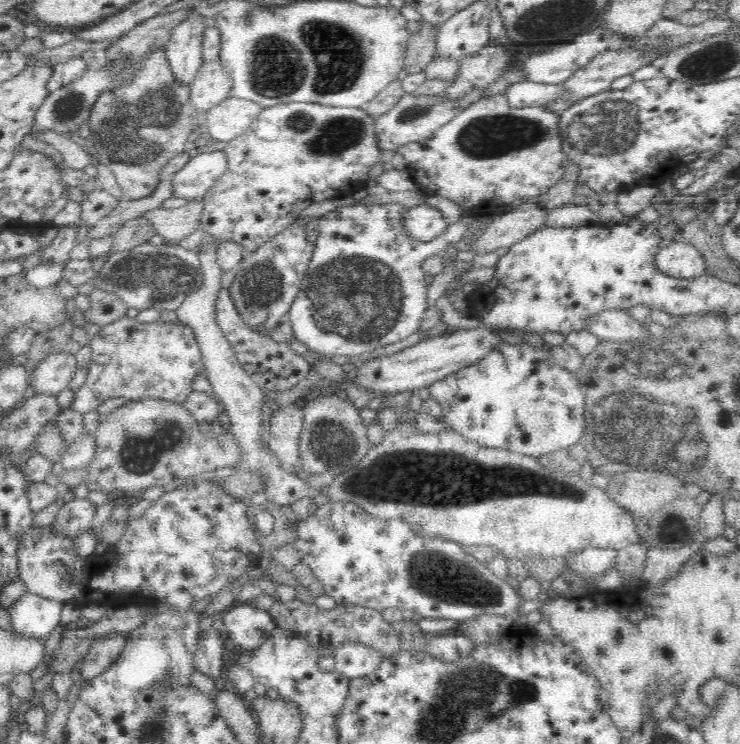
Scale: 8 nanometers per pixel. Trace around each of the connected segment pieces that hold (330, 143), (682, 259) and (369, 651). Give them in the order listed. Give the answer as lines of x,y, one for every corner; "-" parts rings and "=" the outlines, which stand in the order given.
286,102
286,104
272,106
272,108
264,108
244,134
240,134
240,136
221,147
226,153
228,168
226,168
226,174
222,174
202,198
201,228
213,238
220,240
220,242
237,242
245,248
246,253
254,252
259,246
266,244
268,240
272,240
280,232
286,230
295,218
299,218
300,215
308,212
318,211
326,199
333,198
335,191
350,190
350,188
358,186
360,182
369,180
368,172
370,172
370,168
381,160
381,150
378,148
375,134
376,122
376,118
368,114
363,108
324,106
323,104
314,104
312,102
=
670,242
655,256
655,267
658,272
668,277
693,280
705,274
704,257
690,244
=
344,644
334,652
336,670
348,678
364,678
382,662
382,654
363,644

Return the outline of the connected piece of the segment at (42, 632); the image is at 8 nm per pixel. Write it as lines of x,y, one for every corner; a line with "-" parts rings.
29,590
6,610
17,634
48,645
53,644
59,635
61,620
68,612
65,605

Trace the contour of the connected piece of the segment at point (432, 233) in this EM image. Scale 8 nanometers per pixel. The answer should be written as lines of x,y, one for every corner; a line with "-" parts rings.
433,201
429,204
414,206
414,208
406,208
400,224
406,228
406,233
412,239
424,242
440,236
449,225

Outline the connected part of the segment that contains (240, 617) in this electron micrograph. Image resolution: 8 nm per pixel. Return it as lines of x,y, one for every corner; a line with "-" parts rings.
236,602
238,604
232,604
232,608
222,614
226,637
240,652
254,652
272,634
274,620
269,612
253,608
250,603

